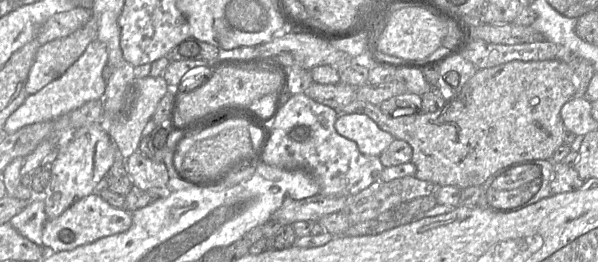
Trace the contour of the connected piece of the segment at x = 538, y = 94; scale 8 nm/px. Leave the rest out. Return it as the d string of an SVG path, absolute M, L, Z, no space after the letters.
M559 60L511 61L478 70L438 112L392 117L383 113L379 106L354 100L338 113L364 114L381 130L395 139L407 142L412 148L411 163L416 167L417 179L431 182L437 187L455 186L464 189L483 185L498 171L513 164L530 160L551 160L555 150L564 144L563 133L566 128L561 119L561 108L574 94L574 71L567 63Z

